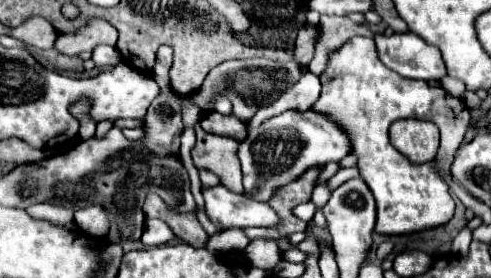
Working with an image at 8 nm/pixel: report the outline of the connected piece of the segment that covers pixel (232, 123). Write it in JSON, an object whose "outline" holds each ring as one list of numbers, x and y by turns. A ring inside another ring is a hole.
{"outline":[[232,115,232,117,222,117,222,123,208,123,204,127,204,131,226,135,226,137,234,137,236,141,242,141,246,137,246,123]]}

